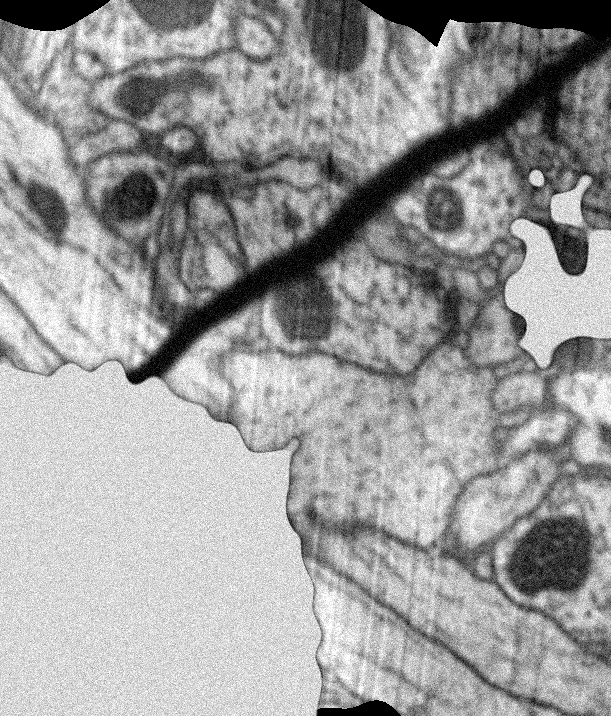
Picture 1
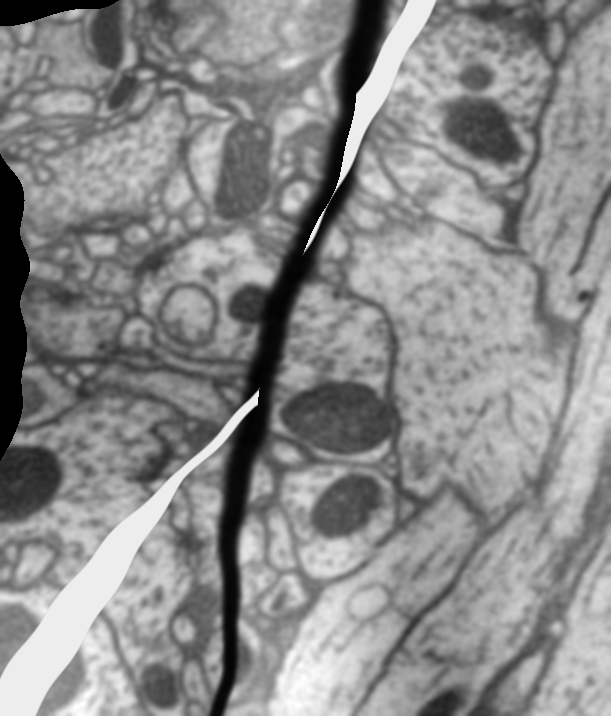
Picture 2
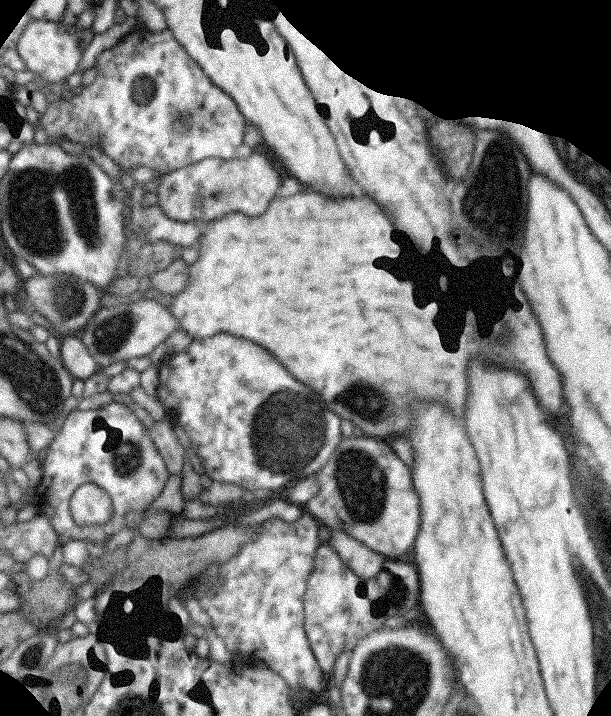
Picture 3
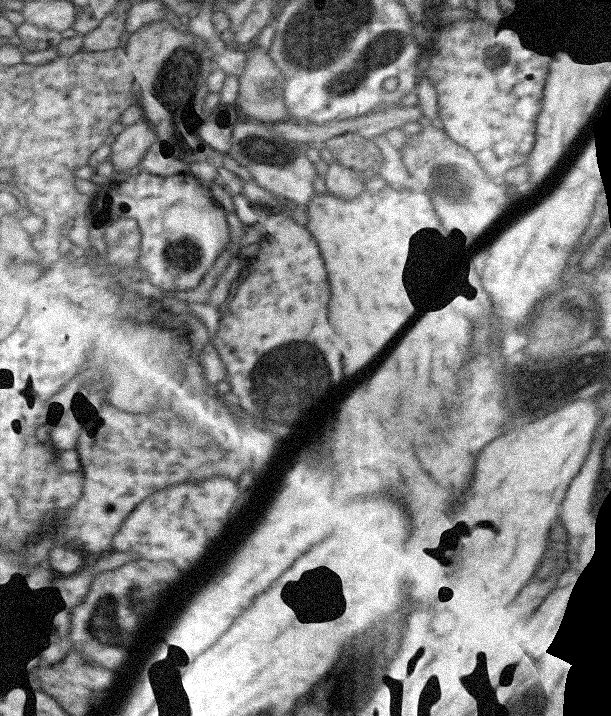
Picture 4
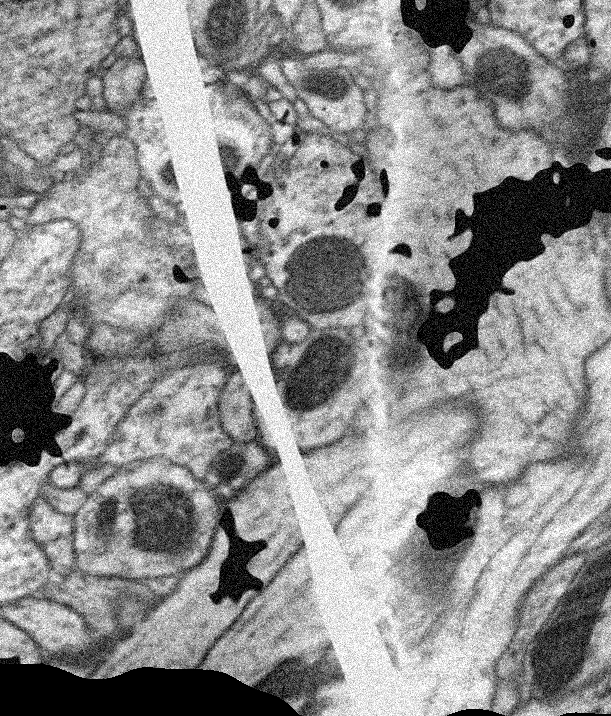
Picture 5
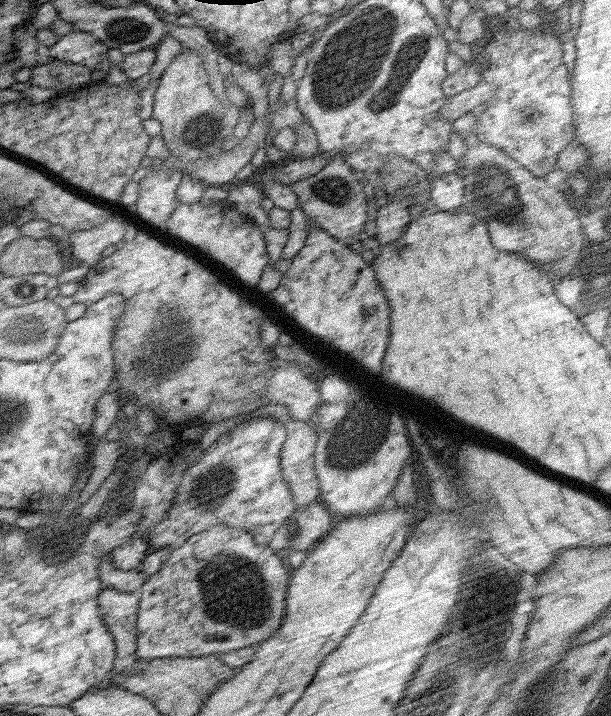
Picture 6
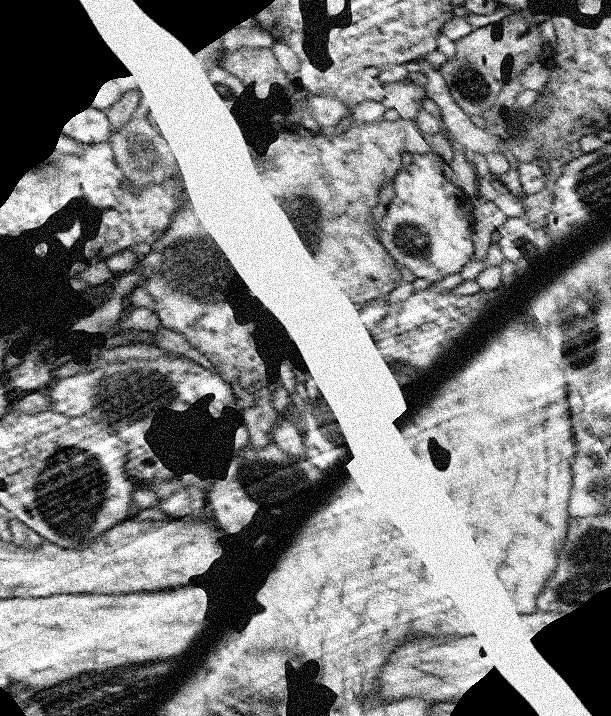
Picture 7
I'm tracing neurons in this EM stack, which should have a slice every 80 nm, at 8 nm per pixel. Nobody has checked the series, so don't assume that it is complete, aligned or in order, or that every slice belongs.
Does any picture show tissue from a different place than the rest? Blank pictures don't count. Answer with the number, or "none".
none

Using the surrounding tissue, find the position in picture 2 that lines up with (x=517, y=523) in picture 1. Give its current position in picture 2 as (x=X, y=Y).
(x=454, y=166)

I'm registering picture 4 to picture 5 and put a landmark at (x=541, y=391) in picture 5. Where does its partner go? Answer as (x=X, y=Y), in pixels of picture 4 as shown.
(x=435, y=481)

